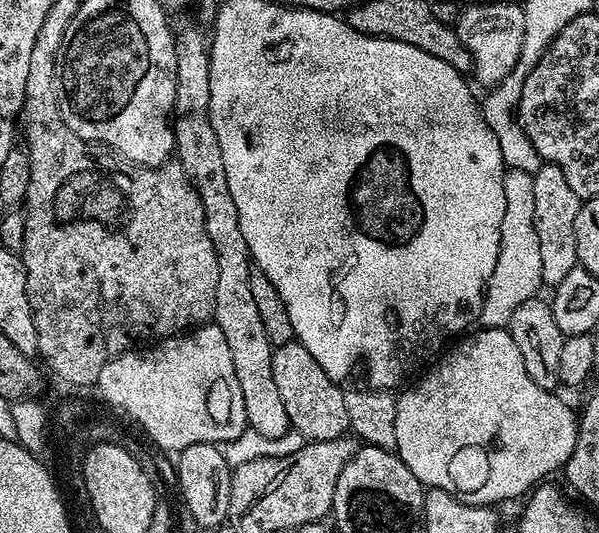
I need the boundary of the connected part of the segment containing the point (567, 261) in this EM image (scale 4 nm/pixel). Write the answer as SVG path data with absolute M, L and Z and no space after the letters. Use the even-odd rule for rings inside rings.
M544 164L534 175L533 220L537 228L537 244L541 244L541 276L548 287L554 288L577 265L575 221L581 199L573 188L569 188L561 168Z

